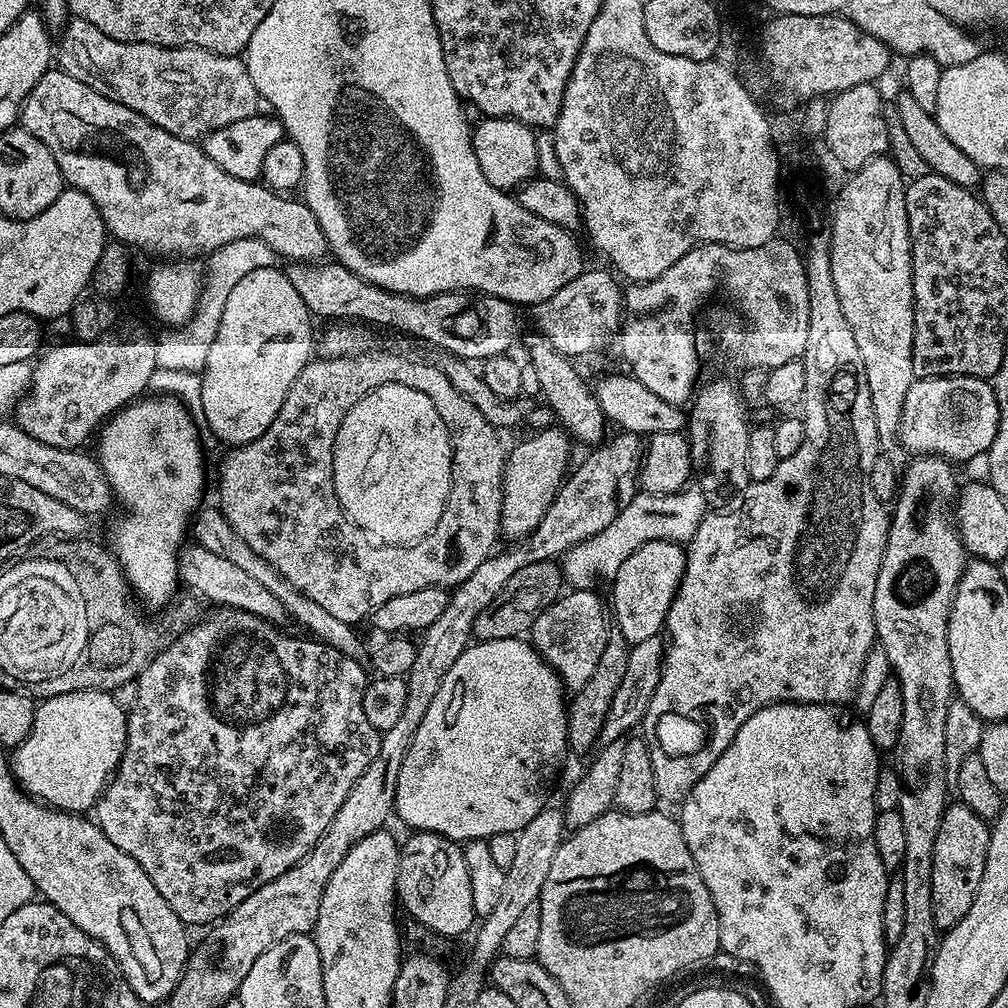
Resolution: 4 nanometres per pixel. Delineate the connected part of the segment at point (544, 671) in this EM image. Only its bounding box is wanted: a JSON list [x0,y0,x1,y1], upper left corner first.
[395,639,568,842]

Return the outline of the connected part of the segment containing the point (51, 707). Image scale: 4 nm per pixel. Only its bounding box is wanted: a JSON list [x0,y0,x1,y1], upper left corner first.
[10,690,128,813]

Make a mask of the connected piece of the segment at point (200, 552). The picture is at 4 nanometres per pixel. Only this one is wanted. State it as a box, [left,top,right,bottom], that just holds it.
[178,542,289,626]

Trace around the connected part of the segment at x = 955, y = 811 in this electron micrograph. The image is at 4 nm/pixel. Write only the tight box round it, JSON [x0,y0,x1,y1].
[932,802,991,929]

